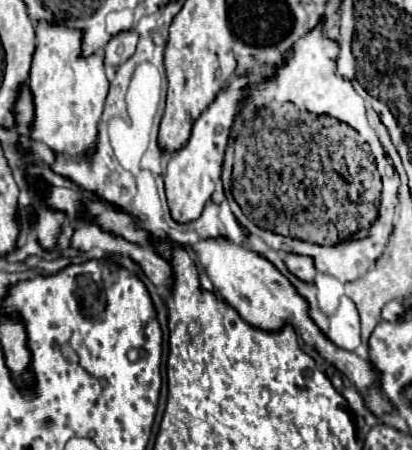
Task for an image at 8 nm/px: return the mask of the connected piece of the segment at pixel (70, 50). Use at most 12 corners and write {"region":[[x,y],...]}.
{"region":[[36,23],[30,139],[96,151],[108,95],[82,33]]}

